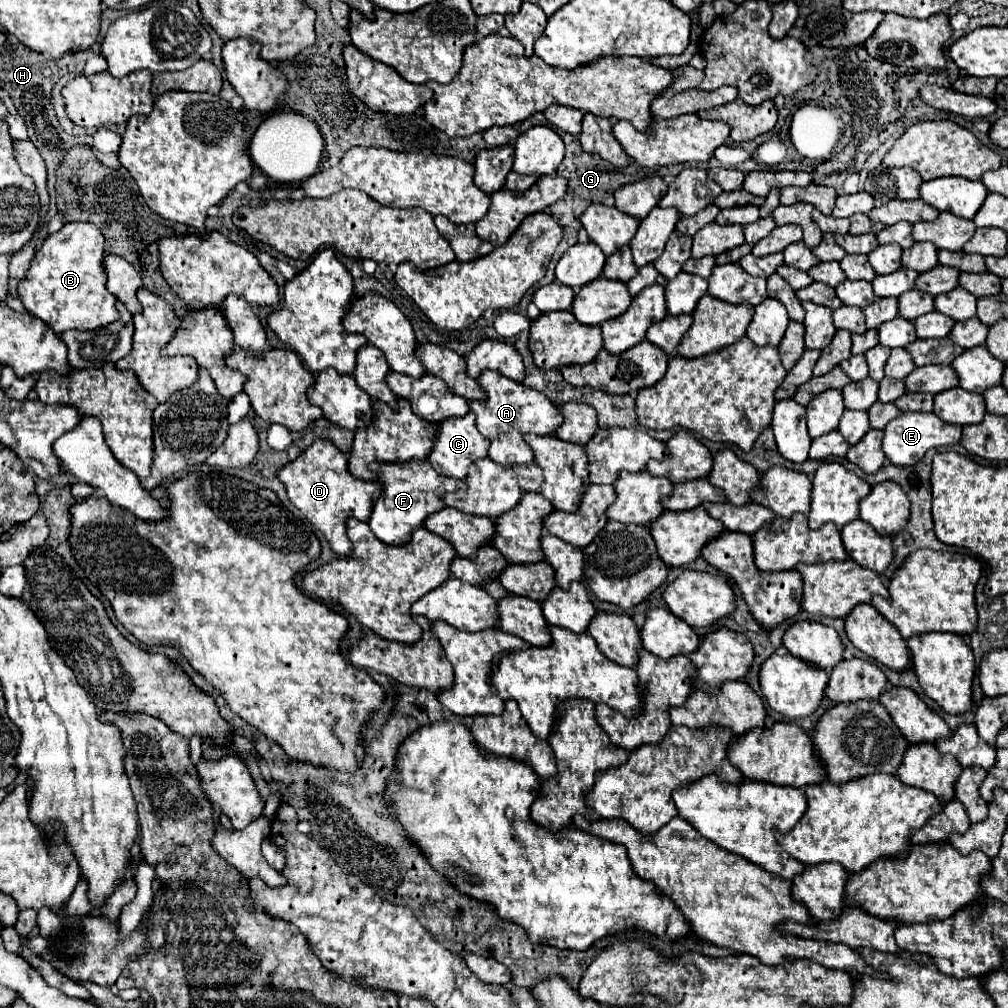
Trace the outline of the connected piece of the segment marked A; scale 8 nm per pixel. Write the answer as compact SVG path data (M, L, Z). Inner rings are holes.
M483 371L477 381L485 389L487 401L469 401L469 409L477 415L477 429L491 441L489 459L495 459L497 463L503 463L503 465L531 463L533 453L531 453L531 447L523 441L523 435L553 433L563 421L563 417L557 413L557 407L541 391L525 387L523 383L511 381L495 371Z

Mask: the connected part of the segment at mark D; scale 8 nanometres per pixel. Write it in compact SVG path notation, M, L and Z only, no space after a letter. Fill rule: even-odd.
M315 439L295 461L285 463L277 477L283 481L291 503L325 535L333 553L339 557L351 553L345 519L355 517L367 521L371 515L371 501L375 499L375 493L379 493L379 485L375 485L375 481L353 477L347 469L347 457L329 439Z

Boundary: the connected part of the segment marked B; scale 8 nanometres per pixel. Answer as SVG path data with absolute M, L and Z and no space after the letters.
M65 223L57 233L49 235L43 245L37 249L31 265L27 267L25 277L19 281L19 297L29 313L43 319L49 329L53 329L57 335L69 329L89 331L99 329L103 325L109 325L119 319L119 313L115 309L115 297L105 287L105 273L101 269L103 259L103 235L93 223Z

